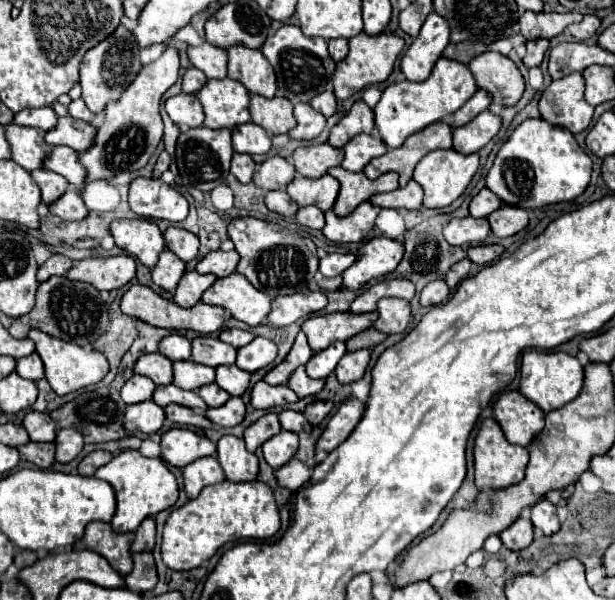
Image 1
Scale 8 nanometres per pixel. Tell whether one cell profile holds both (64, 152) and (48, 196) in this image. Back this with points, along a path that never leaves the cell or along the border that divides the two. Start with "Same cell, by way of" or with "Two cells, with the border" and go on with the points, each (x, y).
Two cells, with the border (45, 168), (62, 175), (63, 178), (67, 179), (67, 182), (71, 183), (71, 187)

